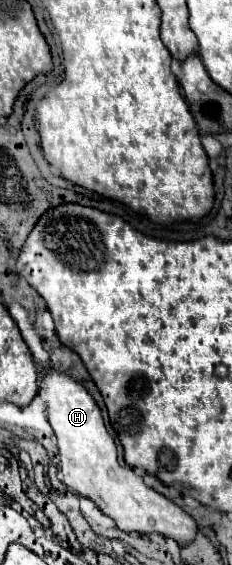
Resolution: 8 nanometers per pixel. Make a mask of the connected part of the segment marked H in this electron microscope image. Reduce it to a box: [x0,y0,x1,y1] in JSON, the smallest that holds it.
[41,369,197,545]

